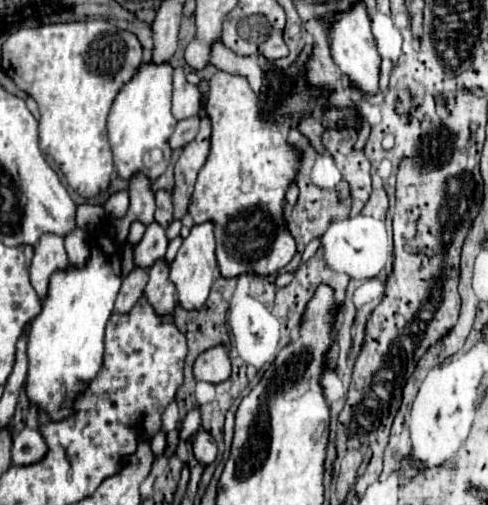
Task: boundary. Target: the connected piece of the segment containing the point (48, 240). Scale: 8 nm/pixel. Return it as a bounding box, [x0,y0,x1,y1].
[30,233,68,297]

